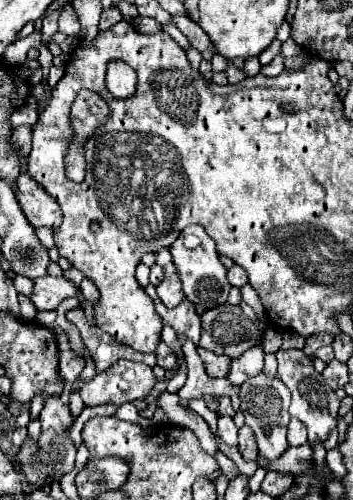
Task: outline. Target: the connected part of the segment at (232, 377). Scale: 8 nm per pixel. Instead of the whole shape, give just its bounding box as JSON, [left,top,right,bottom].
[228,346,264,386]

